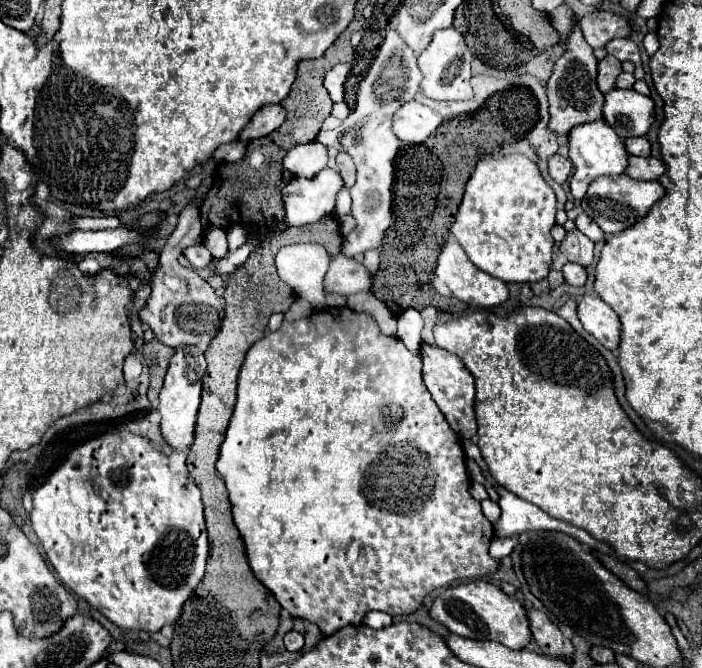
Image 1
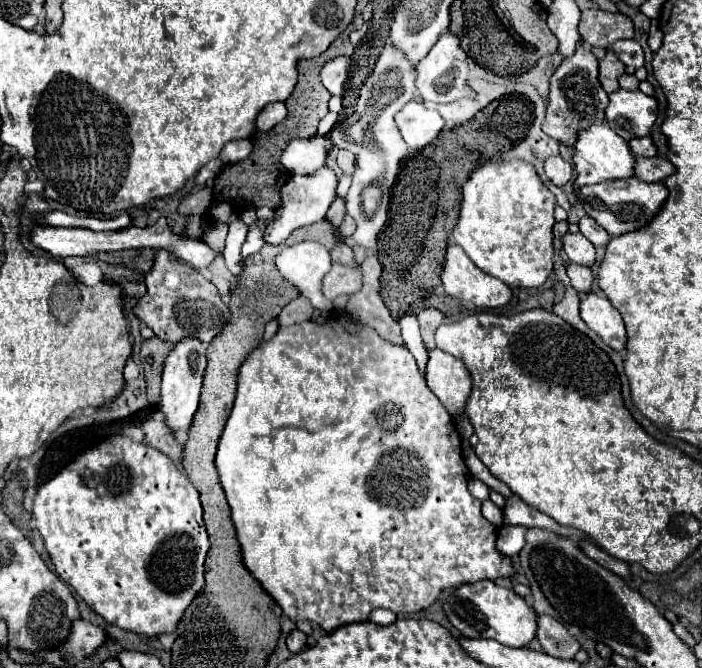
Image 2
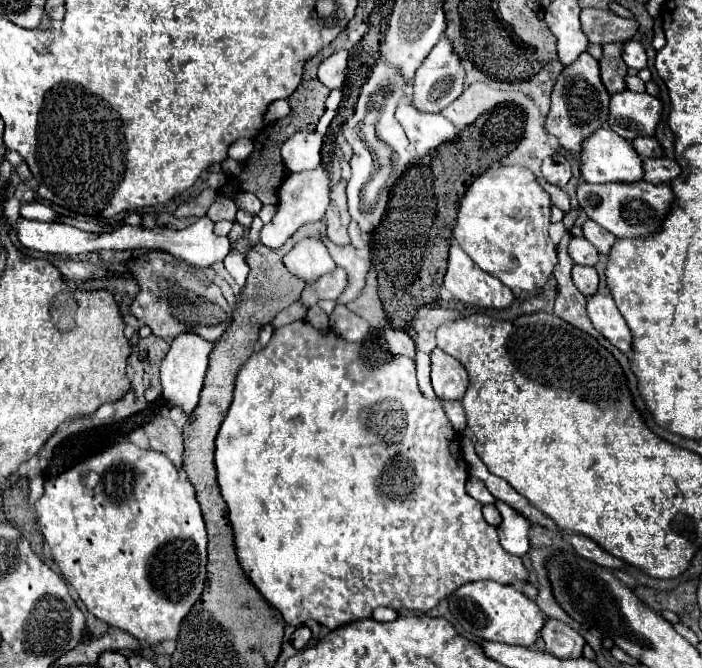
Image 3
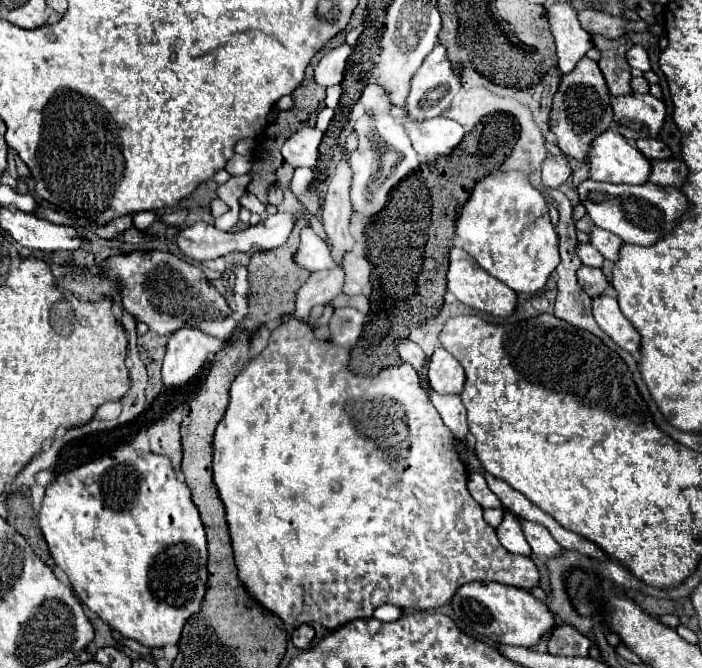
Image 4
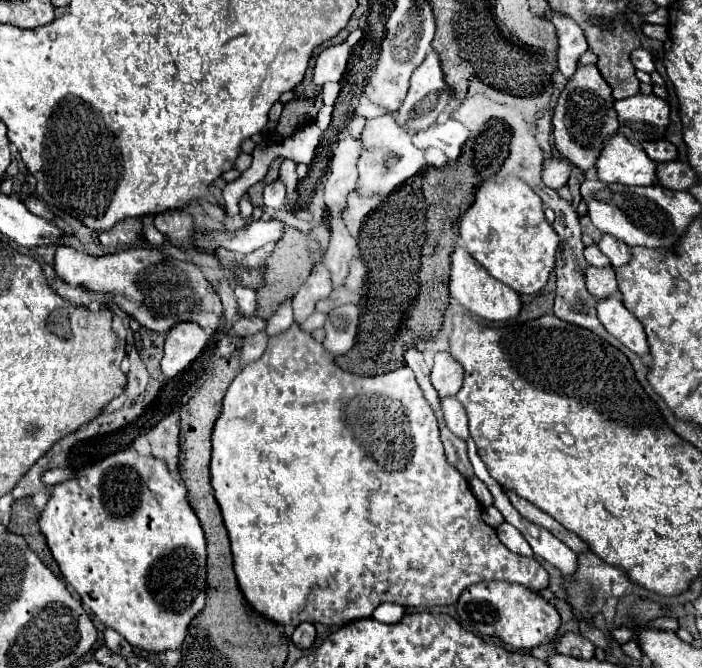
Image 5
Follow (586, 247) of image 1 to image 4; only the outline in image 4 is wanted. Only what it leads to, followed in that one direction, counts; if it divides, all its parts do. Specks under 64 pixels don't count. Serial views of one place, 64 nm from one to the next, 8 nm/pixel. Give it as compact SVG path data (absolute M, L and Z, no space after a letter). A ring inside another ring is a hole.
M586 242L586 244L576 244L576 254L578 254L578 258L580 258L580 262L582 264L586 264L586 266L602 266L602 262L604 262L604 256L600 256L600 252L590 244L590 242Z

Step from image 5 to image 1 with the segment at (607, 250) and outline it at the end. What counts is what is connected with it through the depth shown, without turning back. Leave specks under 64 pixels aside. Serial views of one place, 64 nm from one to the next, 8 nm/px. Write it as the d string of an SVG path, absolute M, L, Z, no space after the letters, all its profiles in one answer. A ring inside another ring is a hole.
M580 214L580 216L576 218L576 228L578 228L582 234L586 234L590 240L594 240L594 242L598 242L598 240L604 238L604 232L600 232L598 224L596 224L590 216L586 216L586 214Z

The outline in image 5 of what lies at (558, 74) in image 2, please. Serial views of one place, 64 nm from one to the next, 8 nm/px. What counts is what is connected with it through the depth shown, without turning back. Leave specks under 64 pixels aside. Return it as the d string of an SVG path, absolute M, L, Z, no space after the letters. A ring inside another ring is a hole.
M594 64L578 66L578 70L568 80L566 88L562 90L558 98L558 104L554 108L554 118L552 118L556 148L560 150L564 158L568 158L572 164L576 164L584 172L588 168L594 168L594 160L600 152L600 144L618 130L616 110L612 102L614 98L610 94L610 86L606 84L606 80L602 78L600 70Z

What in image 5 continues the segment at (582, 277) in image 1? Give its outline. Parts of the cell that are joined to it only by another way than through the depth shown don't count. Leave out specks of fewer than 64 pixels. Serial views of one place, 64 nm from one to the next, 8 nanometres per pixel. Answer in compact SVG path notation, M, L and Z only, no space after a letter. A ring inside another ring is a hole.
M588 266L584 270L584 280L586 280L588 292L594 298L598 298L598 300L602 300L608 294L614 294L618 290L614 268L594 268L594 266Z

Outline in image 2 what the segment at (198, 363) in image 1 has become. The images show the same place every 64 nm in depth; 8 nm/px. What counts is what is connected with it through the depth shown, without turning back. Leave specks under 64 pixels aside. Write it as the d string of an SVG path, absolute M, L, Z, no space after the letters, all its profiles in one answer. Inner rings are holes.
M182 340L168 354L162 370L162 394L160 394L160 410L166 416L166 426L170 432L182 442L190 430L192 418L198 410L198 398L202 388L202 376L206 370L206 346L198 340Z

